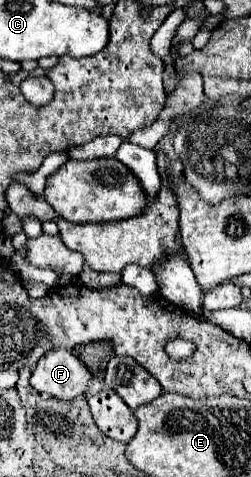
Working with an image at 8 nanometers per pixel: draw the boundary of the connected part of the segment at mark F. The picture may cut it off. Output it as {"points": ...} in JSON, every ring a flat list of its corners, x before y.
{"points":[[58,349,44,353,36,363,30,385,38,393,48,393,62,401,72,401,74,397,82,397,92,373,84,367,84,363,72,355,72,351]]}

